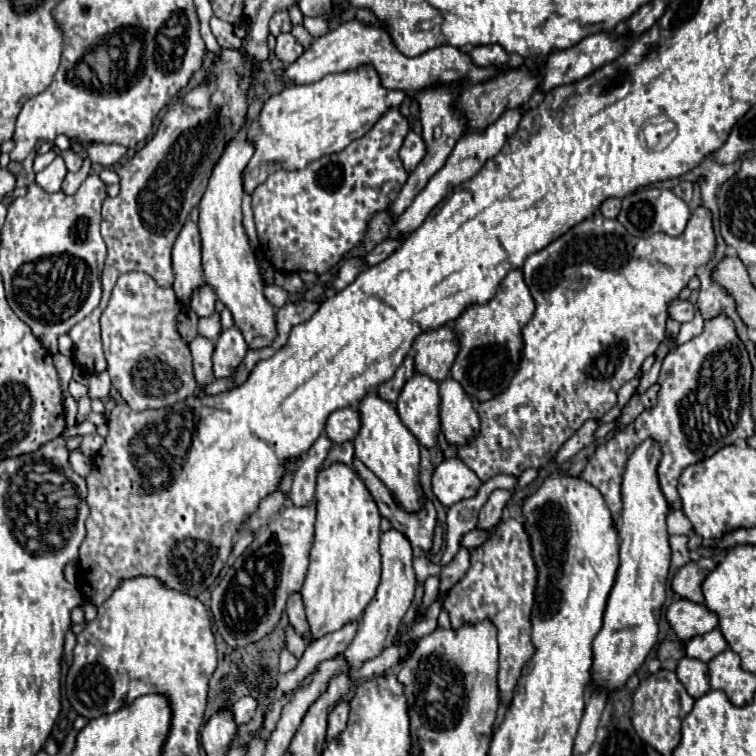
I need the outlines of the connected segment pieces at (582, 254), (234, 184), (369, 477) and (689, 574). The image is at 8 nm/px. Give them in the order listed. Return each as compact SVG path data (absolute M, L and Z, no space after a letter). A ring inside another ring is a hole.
M698 208L696 214L692 214L686 230L682 236L678 238L672 238L668 234L654 234L654 236L648 236L648 238L640 238L640 240L632 240L632 236L626 234L624 226L618 222L618 220L608 220L604 218L600 212L596 212L594 216L586 218L584 222L576 224L574 228L570 228L566 234L562 234L560 238L556 238L552 244L548 244L544 250L528 256L526 260L526 284L530 288L530 294L534 296L536 300L536 312L534 312L534 318L522 328L522 340L524 340L524 346L522 346L522 354L520 354L520 362L518 362L518 370L514 374L514 378L510 380L508 388L500 394L496 394L492 400L488 402L480 402L478 406L478 416L480 416L480 432L474 440L470 440L468 444L464 446L458 446L458 458L462 462L466 462L474 472L476 476L482 480L482 482L488 482L490 478L498 476L498 474L510 474L510 476L520 476L526 468L542 468L542 466L548 466L558 450L564 446L564 442L568 438L572 438L580 426L590 420L590 418L602 418L610 408L614 408L616 404L616 394L618 390L636 376L636 372L640 370L642 362L656 352L656 348L662 344L662 340L666 338L666 318L668 318L668 304L672 300L678 298L680 290L690 282L690 278L694 276L696 268L706 264L710 258L712 258L712 252L714 252L714 244L716 244L716 238L714 238L714 230L712 230L712 218L710 218L710 212L706 208Z
M248 138L230 140L216 162L208 188L198 204L200 208L200 236L202 236L202 270L206 282L216 290L216 296L226 304L234 316L234 324L240 326L250 348L264 348L276 338L274 306L264 298L262 276L254 252L250 248L246 230L242 226L242 196L244 196L244 168L254 154L254 142Z
M354 458L352 462L352 470L362 478L370 496L378 504L380 514L388 518L396 530L404 532L404 536L412 542L412 546L418 546L424 552L428 552L436 528L436 508L432 500L426 500L418 512L404 512L396 506L394 498L390 496L390 490L382 484L382 480L370 468L366 468L358 458Z
M700 558L696 562L688 562L676 572L672 580L672 590L684 600L702 604L704 596L700 594L700 582L706 578L708 570L712 570L714 566L716 562L712 558Z

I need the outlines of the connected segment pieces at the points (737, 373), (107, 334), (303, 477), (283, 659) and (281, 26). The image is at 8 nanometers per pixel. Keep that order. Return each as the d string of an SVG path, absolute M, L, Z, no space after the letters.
M718 316L714 320L706 320L704 324L704 332L696 338L692 338L690 342L678 346L674 352L670 352L664 362L662 362L662 372L658 378L660 384L660 394L658 394L658 404L652 410L644 410L632 424L628 424L624 430L616 432L606 444L600 444L596 448L594 458L588 462L588 466L584 468L584 472L580 474L586 482L590 482L592 486L596 486L602 496L606 498L614 520L620 514L620 482L622 482L622 474L624 474L624 466L628 456L632 454L632 450L644 442L646 438L656 438L662 446L662 460L658 466L658 478L660 478L660 486L664 490L664 496L668 498L670 504L680 506L678 500L678 476L690 466L696 464L708 456L712 456L714 452L718 452L720 448L734 444L738 438L750 438L754 434L754 420L750 416L750 376L752 376L752 364L748 360L746 348L744 344L738 340L736 332L734 332L734 324L732 320L728 320L726 316Z
M128 272L118 278L110 302L100 316L100 328L112 386L132 410L172 406L198 390L190 348L176 328L182 310L176 292L158 286L152 276Z
M320 436L314 446L302 456L300 464L296 466L294 474L292 474L292 490L290 490L290 498L296 506L306 506L316 492L316 474L320 468L320 462L324 462L324 458L328 456L332 442L328 440L328 436Z
M284 648L280 652L280 672L290 672L296 668L296 664L298 664L298 658L288 648Z
M280 10L272 16L270 20L270 32L274 36L278 36L280 32L289 32L292 28L292 22L290 16L288 16L288 10Z

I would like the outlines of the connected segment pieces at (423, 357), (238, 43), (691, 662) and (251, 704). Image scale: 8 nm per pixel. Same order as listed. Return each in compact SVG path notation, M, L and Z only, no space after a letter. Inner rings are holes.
M448 324L422 332L412 346L416 370L420 370L420 374L428 374L436 382L444 380L460 350L458 336L460 334L454 332L454 328Z
M214 16L214 18L210 20L210 26L212 26L212 34L216 36L216 40L218 40L218 44L220 44L222 48L244 52L244 48L242 48L242 38L238 38L238 36L234 34L234 26L232 26L232 24L222 22L222 20L218 20L218 18Z
M682 658L682 660L678 662L676 676L678 676L678 680L684 684L684 688L688 690L688 694L690 694L692 698L700 698L702 694L706 694L706 692L710 690L708 666L704 666L704 662L700 662L700 660ZM704 672L706 672L706 680L704 680Z
M246 696L246 698L240 698L234 706L232 706L232 712L234 712L234 720L238 724L248 724L256 712L256 700Z

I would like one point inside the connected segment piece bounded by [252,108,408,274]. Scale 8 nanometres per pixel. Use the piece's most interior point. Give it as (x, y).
(308, 219)

